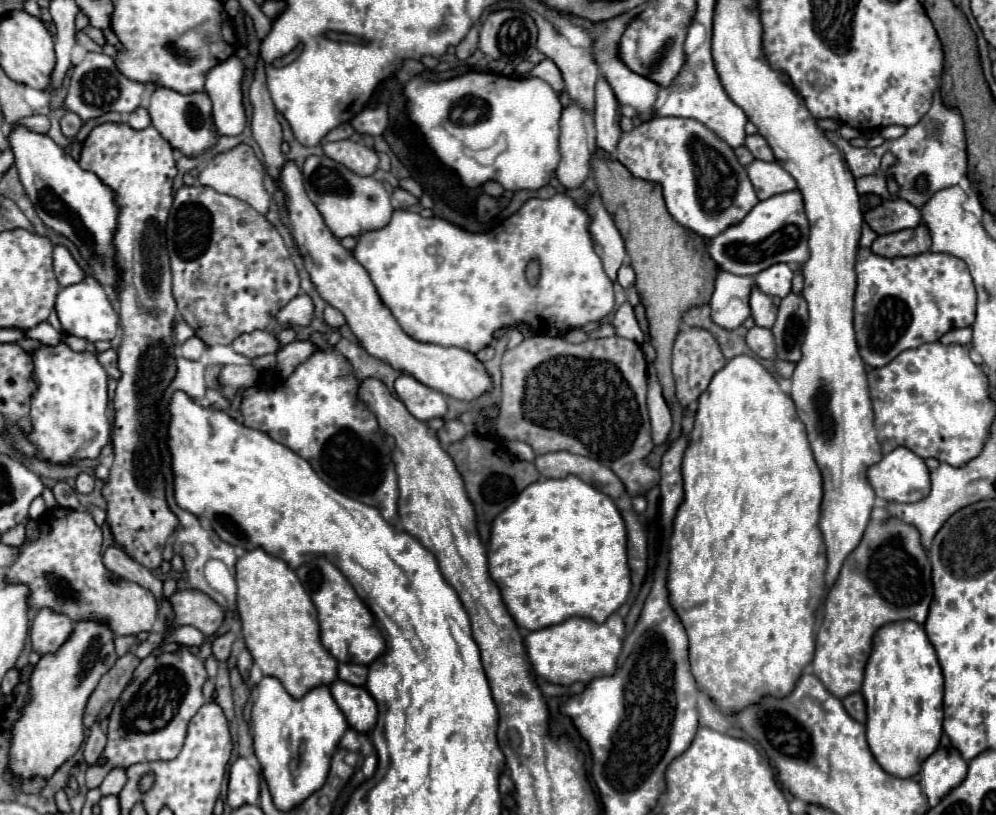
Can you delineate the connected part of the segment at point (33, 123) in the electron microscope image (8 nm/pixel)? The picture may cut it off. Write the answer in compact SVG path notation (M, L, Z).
M28 116L28 118L22 118L22 120L18 120L16 124L12 124L12 128L14 126L26 126L28 130L34 130L34 132L48 132L48 128L50 128L50 120L46 118L46 116Z

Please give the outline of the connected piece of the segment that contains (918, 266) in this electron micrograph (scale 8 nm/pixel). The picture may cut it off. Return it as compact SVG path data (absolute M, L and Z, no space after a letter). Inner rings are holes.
M868 248L858 250L856 258L856 302L854 302L854 330L860 348L860 356L868 366L886 366L900 352L918 348L926 342L936 342L942 334L968 328L974 322L976 314L976 292L968 266L950 254L924 252L908 258L882 258L872 254Z

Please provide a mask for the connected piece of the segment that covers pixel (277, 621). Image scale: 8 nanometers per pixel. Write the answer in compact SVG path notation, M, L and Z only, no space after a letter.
M262 548L248 550L242 558L236 562L236 584L238 584L238 614L242 622L242 634L246 640L246 648L252 654L254 664L264 672L264 676L274 676L282 682L286 692L294 698L302 698L310 688L320 684L330 684L336 680L336 658L320 644L318 634L318 616L316 608L306 594L302 582L298 580L296 572L282 562L280 558L274 558L272 554L266 554Z

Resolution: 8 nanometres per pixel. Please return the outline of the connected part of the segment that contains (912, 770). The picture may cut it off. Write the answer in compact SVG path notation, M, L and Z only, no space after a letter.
M904 620L904 622L892 622L892 624L886 624L882 626L876 636L874 636L874 652L866 664L866 676L864 676L864 684L862 684L862 696L866 700L866 714L868 714L868 720L866 720L866 740L868 740L868 746L876 758L876 762L888 772L888 774L894 774L896 778L912 778L920 772L922 768L922 762L934 754L934 750L938 748L940 744L940 736L942 736L942 690L944 690L944 682L942 682L942 668L938 666L938 658L936 658L936 652L934 652L934 646L930 644L926 632L922 626L918 626L916 622L912 620Z

